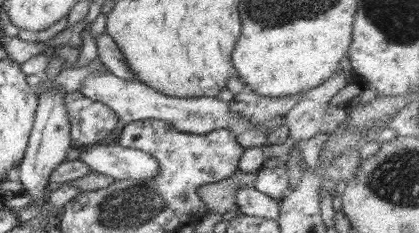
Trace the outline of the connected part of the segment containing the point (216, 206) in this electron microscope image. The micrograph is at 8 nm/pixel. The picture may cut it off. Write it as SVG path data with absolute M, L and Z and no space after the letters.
M237 169L231 176L219 182L197 187L196 193L207 207L207 213L216 212L223 215L226 212L236 211L238 208L236 190L242 186L252 186L256 173L244 173Z

